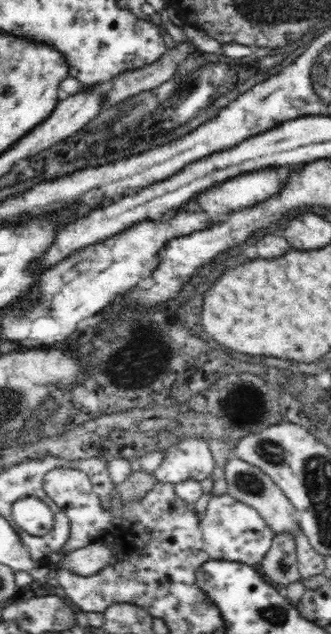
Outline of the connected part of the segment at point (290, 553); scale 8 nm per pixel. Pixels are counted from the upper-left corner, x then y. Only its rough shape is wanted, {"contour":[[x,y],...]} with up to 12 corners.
{"contour":[[278,533],[260,562],[271,584],[300,582],[296,536]]}

